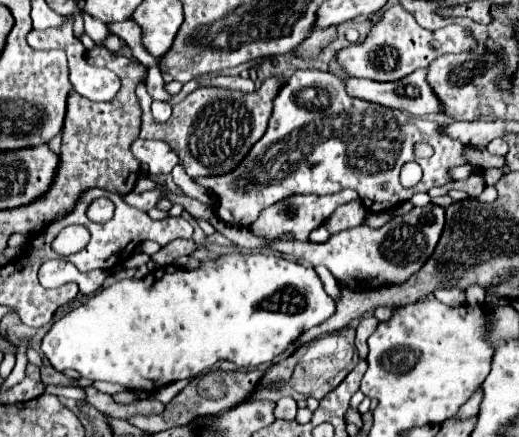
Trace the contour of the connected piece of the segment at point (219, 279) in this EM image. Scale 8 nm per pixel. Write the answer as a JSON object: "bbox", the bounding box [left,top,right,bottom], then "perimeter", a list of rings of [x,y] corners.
{"bbox":[42,253,334,393],"perimeter":[[[230,253],[230,255],[222,255],[222,257],[216,257],[216,259],[202,261],[200,267],[196,267],[196,269],[182,269],[180,265],[166,265],[166,267],[158,267],[156,271],[148,273],[140,281],[122,279],[122,281],[112,283],[110,287],[106,287],[106,289],[98,291],[96,295],[92,295],[80,307],[66,313],[60,321],[56,321],[52,325],[52,329],[46,333],[46,337],[42,339],[42,353],[48,357],[50,365],[56,371],[74,369],[82,377],[88,377],[92,381],[110,381],[110,383],[124,385],[130,391],[144,391],[146,389],[146,391],[156,393],[156,389],[168,385],[176,379],[190,379],[190,377],[206,373],[216,361],[232,361],[238,367],[246,367],[246,369],[264,365],[264,363],[272,361],[274,357],[282,355],[302,331],[308,331],[310,327],[326,321],[332,313],[334,313],[334,299],[330,295],[326,295],[326,291],[322,287],[322,281],[320,281],[320,277],[316,275],[316,271],[312,267],[304,267],[304,265],[294,263],[294,261],[288,261],[288,259],[282,259],[282,257],[276,257],[276,255],[266,255],[266,253],[246,253],[246,255],[244,253]]]}

